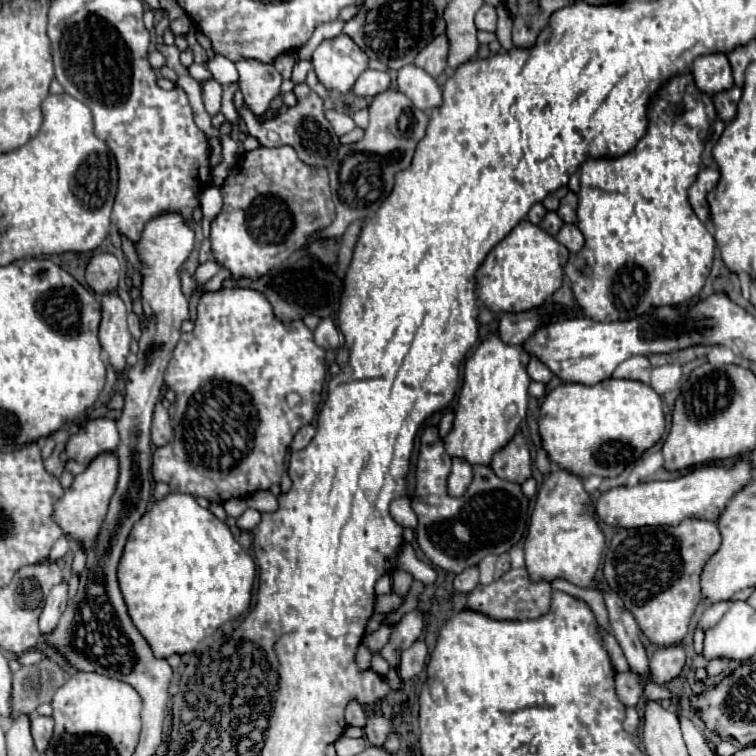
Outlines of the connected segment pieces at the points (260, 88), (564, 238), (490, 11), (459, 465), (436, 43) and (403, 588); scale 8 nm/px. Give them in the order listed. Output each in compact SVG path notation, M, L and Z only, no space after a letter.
M252 58L236 60L236 70L240 74L238 84L244 94L244 102L256 116L264 114L270 100L280 94L282 76L272 64L264 64Z
M564 224L562 228L560 228L560 232L556 234L556 240L562 244L562 246L566 246L568 248L568 252L578 252L580 248L582 248L582 244L584 244L584 236L582 236L582 232L578 230L578 226L576 224Z
M484 4L478 12L476 12L476 28L478 30L486 30L486 32L494 32L496 30L496 10L488 4Z
M452 458L452 476L448 480L448 492L452 496L462 496L472 480L472 468L462 458Z
M440 34L416 56L414 64L418 64L420 68L426 68L430 76L438 78L444 72L446 58L448 58L448 38L446 34Z
M396 570L396 572L392 574L392 590L404 596L404 594L408 594L408 590L410 590L410 586L412 586L412 580L414 580L414 578L412 578L408 572Z

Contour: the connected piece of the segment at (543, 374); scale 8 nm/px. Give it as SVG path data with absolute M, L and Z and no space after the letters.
M532 356L530 358L530 362L528 362L528 374L530 374L530 378L532 380L538 380L538 382L550 382L550 378L552 378L552 372L536 358L536 356Z

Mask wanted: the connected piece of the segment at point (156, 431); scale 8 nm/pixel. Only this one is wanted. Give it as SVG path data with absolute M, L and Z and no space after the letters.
M158 402L154 410L154 420L152 420L152 444L154 446L164 446L172 440L172 424L168 410Z

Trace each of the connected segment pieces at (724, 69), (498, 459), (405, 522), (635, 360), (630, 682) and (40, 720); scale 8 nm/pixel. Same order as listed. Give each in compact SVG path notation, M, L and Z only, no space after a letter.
M712 52L696 58L692 64L692 72L698 88L702 88L710 96L734 86L732 68L724 52Z
M520 430L504 448L500 448L494 454L490 466L494 468L494 472L498 476L502 476L506 480L514 480L518 484L522 484L526 478L530 478L532 460L530 460L526 438Z
M398 498L390 504L390 514L392 518L400 524L400 526L406 526L406 528L416 528L416 514L414 510L410 508L410 502L408 498Z
M632 356L628 360L624 360L616 370L614 370L614 378L628 378L628 380L638 380L648 384L650 382L650 372L652 372L652 364L646 356Z
M634 672L616 674L616 694L626 708L630 708L630 706L634 708L644 694L642 684L638 680L638 674L634 674Z
M32 714L32 736L34 736L36 750L40 754L46 752L48 742L52 738L52 730L54 730L54 720L52 718L40 716L40 714Z

